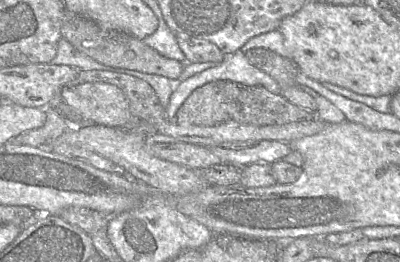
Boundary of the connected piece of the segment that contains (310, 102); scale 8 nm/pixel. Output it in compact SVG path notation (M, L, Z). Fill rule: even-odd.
M264 48L251 49L245 54L252 65L270 75L279 84L281 95L290 103L311 111L318 110L315 99L296 86L296 76L300 70L292 59Z

